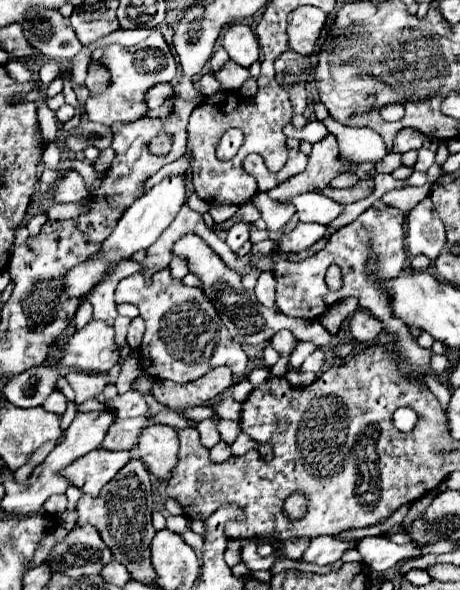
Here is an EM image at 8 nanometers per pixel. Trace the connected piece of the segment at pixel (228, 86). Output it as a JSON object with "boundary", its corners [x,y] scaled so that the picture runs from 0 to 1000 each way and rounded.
{"boundary":[[[491,105],[478,119],[461,119],[457,122],[474,139],[478,146],[491,153],[491,156],[504,156],[504,153],[517,153],[526,142],[530,142],[530,132],[543,129],[543,122],[535,115],[522,115],[513,112],[509,105]]]}

